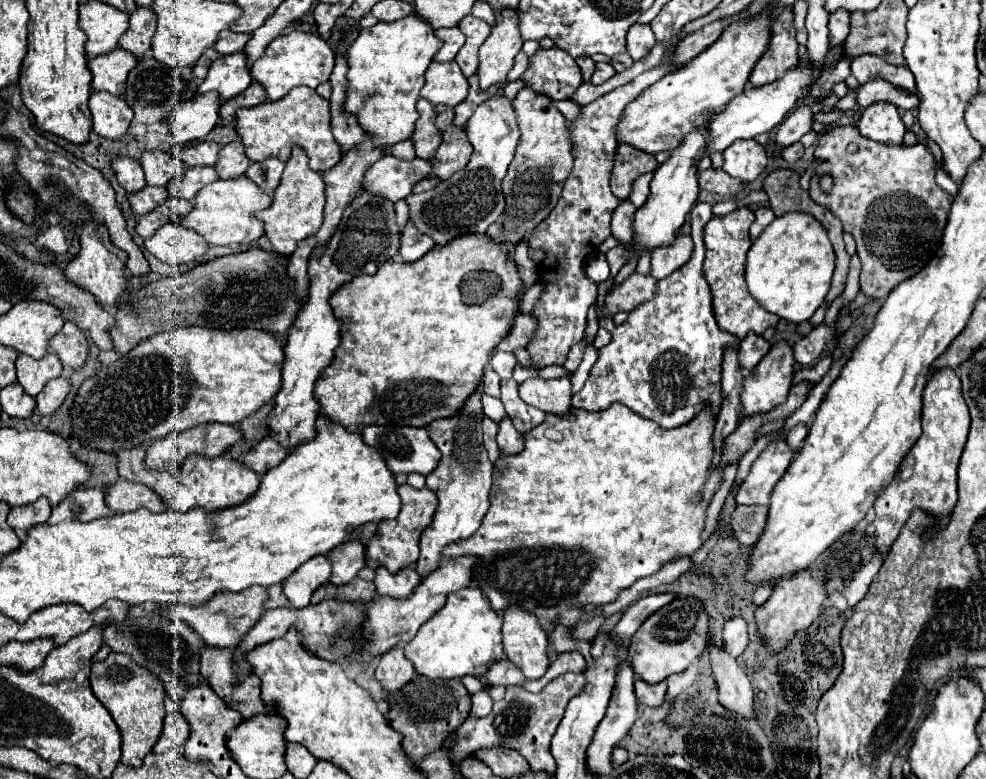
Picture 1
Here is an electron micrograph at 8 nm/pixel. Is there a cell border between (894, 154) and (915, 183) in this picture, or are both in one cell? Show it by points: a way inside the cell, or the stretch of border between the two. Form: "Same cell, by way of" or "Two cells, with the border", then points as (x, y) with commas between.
Same cell, by way of (907, 169)

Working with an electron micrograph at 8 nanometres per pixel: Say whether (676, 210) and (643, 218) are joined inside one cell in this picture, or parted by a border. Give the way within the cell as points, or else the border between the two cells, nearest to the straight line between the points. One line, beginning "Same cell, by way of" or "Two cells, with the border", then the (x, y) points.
Same cell, by way of (667, 209)

